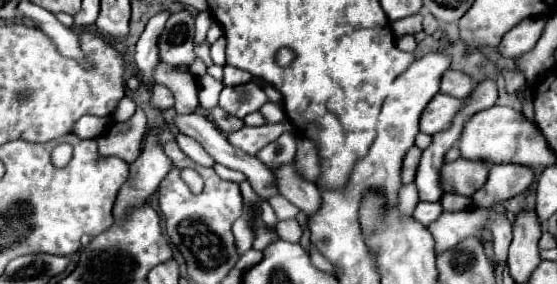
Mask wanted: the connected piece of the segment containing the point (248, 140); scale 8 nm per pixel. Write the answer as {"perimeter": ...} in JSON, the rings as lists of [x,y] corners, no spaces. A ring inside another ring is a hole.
{"perimeter":[[[282,120],[276,124],[264,124],[260,128],[252,128],[252,126],[244,126],[242,130],[236,130],[232,134],[228,134],[228,142],[234,144],[236,148],[244,150],[246,154],[256,154],[260,152],[266,144],[274,142],[284,130],[294,130],[292,122]]]}

